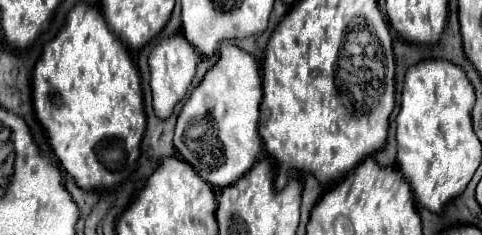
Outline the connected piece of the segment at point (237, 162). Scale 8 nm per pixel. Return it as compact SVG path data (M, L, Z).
M227 44L225 48L221 48L219 62L193 90L191 98L185 102L177 118L177 152L209 184L213 184L219 190L235 184L245 172L253 168L261 154L263 144L257 132L261 98L261 74L255 60L235 44Z

